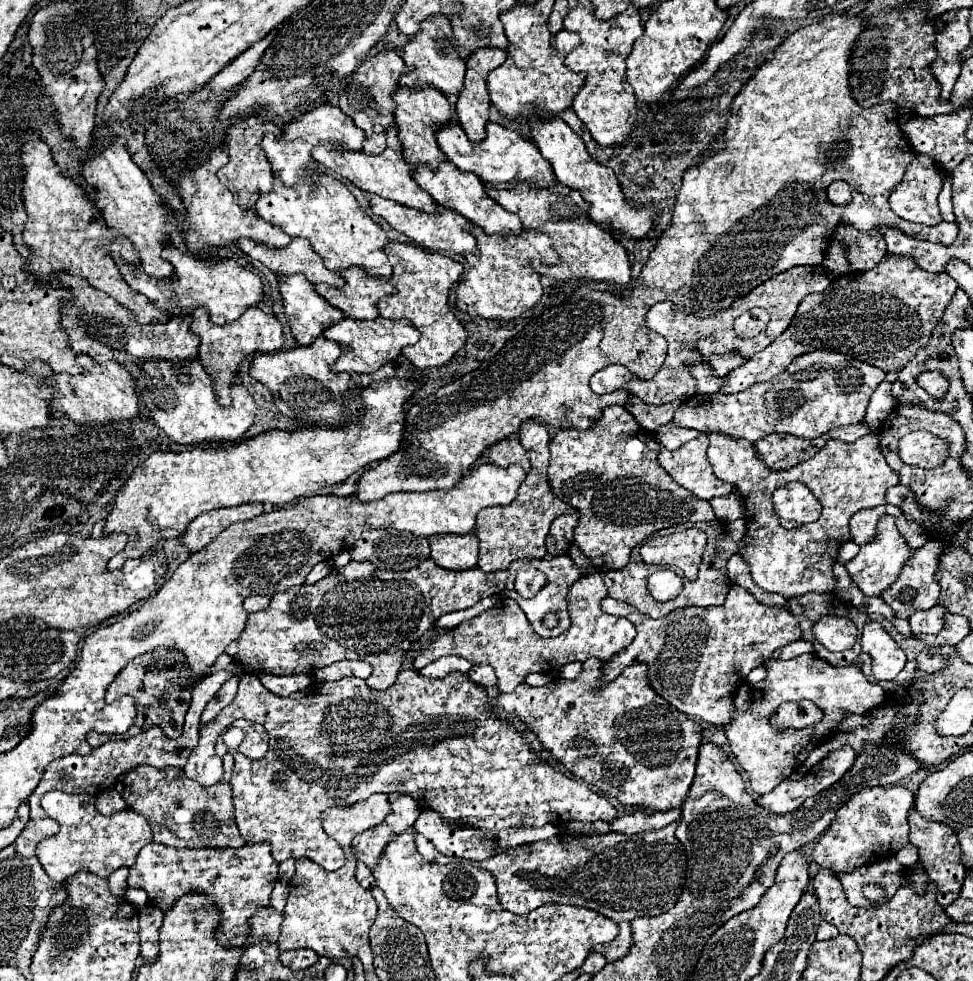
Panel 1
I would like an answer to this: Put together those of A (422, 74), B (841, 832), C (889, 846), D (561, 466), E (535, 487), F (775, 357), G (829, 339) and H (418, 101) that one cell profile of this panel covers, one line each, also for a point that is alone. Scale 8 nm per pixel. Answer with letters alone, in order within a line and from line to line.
A
B C
D
E
F G
H

